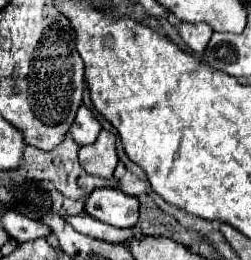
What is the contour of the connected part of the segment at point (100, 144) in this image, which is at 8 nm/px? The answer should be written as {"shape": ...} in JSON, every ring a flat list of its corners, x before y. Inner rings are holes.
{"shape":[[102,130,94,144,80,148,80,164,88,174,100,178,112,178,114,168,118,164,114,140,116,138,112,132]]}

